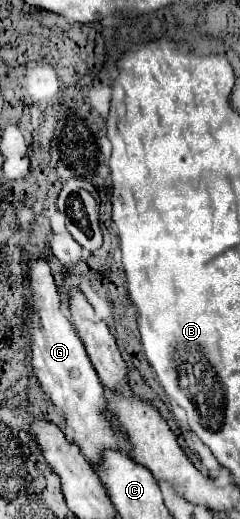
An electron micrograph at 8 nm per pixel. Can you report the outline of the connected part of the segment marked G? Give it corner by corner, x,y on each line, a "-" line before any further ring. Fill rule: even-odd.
31,259
29,267
29,305
31,305
31,365
43,387
51,397
53,405
63,413
67,427
71,429
73,443
79,445
83,457
99,467
103,463
103,451
117,449
121,453
131,451
129,437
117,427
117,417
109,415
107,399
103,395
103,385
93,369
83,341
77,337
75,327
59,309
59,293
45,259

